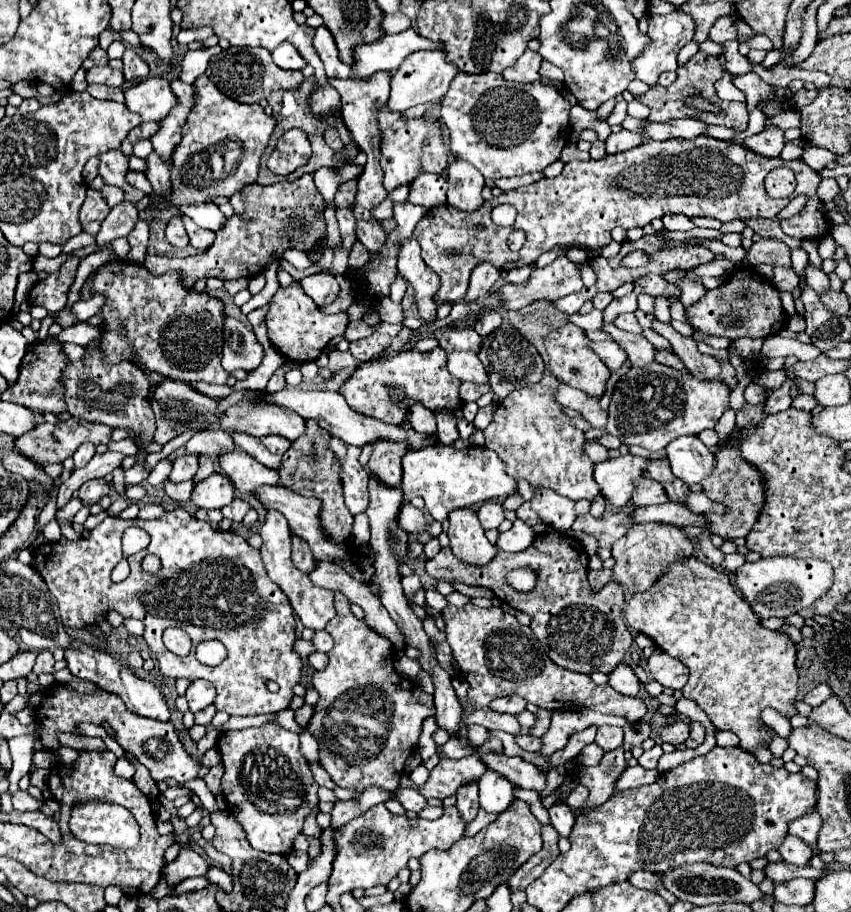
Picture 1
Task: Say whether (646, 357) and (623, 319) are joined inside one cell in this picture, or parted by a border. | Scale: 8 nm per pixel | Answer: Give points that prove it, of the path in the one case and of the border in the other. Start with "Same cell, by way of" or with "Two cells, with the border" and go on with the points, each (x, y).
Two cells, with the border (614, 323), (618, 328), (620, 328), (620, 330), (625, 330), (626, 332), (643, 335)

